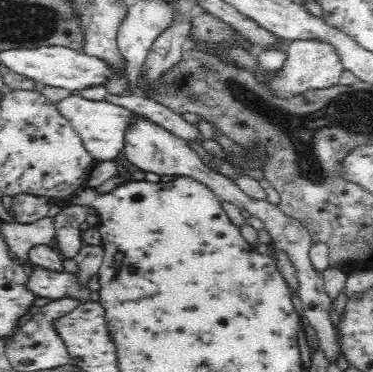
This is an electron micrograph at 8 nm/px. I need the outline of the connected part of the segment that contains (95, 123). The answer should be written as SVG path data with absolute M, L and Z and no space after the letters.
M79 93L65 95L54 104L55 109L68 121L70 128L78 135L81 147L94 161L109 161L120 152L124 131L131 125L133 119L143 117L127 107L111 103L107 99L86 99Z

